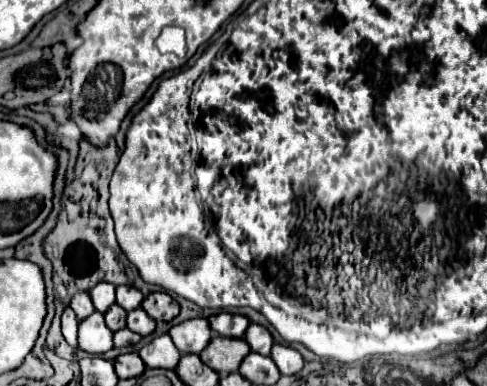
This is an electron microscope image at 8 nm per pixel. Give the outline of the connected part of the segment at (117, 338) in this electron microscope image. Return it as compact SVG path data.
M120 329L120 331L114 333L114 347L118 347L118 349L122 349L122 347L132 347L132 345L136 345L140 339L142 339L142 337L136 335L136 333L132 333L130 329Z

